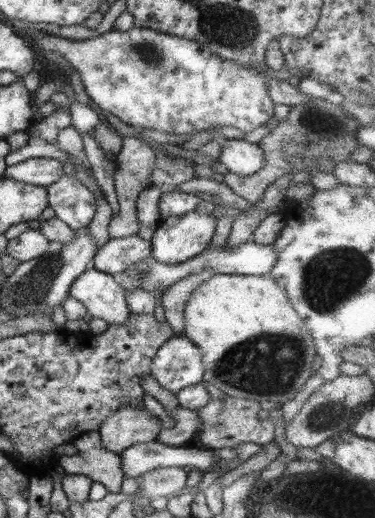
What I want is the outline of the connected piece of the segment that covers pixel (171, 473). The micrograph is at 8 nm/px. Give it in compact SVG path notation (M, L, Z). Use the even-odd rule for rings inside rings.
M164 467L153 469L141 475L141 482L138 487L147 498L154 498L176 495L184 489L187 484L188 469L180 467Z

